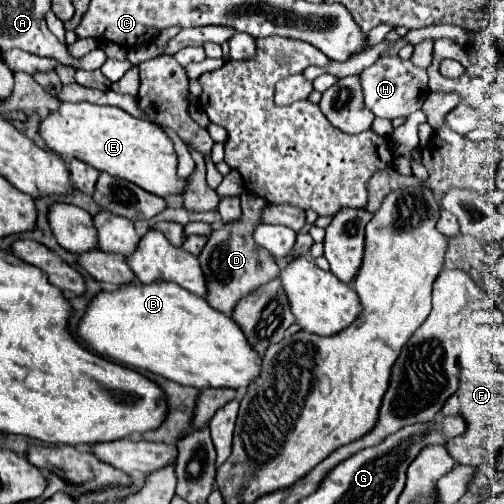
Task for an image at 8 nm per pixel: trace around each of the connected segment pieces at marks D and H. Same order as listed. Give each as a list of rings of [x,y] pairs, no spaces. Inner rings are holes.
[[[243,192],[241,194],[241,210],[243,210],[241,220],[233,224],[225,224],[223,228],[215,230],[209,236],[203,252],[199,254],[199,262],[205,274],[205,282],[207,282],[205,300],[213,308],[223,312],[225,316],[233,314],[235,304],[239,304],[239,300],[255,292],[261,284],[275,280],[279,274],[279,266],[275,264],[273,256],[265,248],[259,248],[251,236],[251,228],[255,228],[255,224],[261,220],[259,210],[263,208],[263,204],[267,202],[259,196],[253,196],[253,192]]]
[[[395,54],[393,56],[381,56],[373,66],[365,68],[361,72],[361,84],[365,92],[365,104],[367,108],[379,116],[379,118],[407,118],[409,114],[417,112],[427,96],[429,96],[429,86],[427,86],[427,72],[423,68],[413,66],[409,60],[399,60]]]

